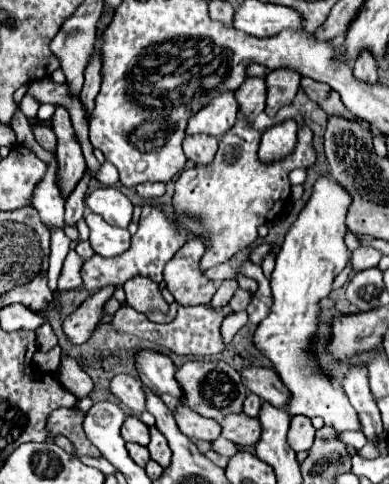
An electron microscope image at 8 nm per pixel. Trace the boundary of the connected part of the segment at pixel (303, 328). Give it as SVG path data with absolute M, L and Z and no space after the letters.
M329 175L317 179L309 203L285 235L277 255L277 265L271 275L273 305L253 333L253 345L273 363L281 383L289 389L291 397L285 411L291 417L321 417L339 431L361 431L357 411L351 407L345 391L317 367L315 355L311 353L321 311L319 301L329 297L333 279L347 265L349 249L343 243L343 235L347 231L345 219L349 205L351 199L347 191L341 185L335 185Z

